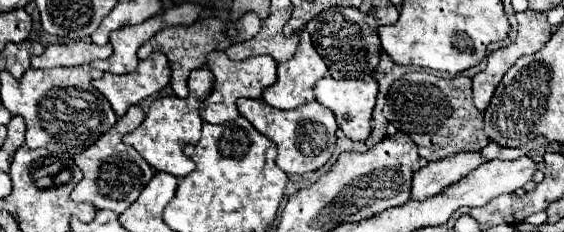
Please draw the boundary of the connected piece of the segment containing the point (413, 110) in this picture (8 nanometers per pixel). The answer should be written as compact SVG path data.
M423 70L409 72L391 86L383 116L399 132L409 134L419 146L419 154L429 162L445 160L445 156L457 152L479 152L489 144L483 132L483 114L473 104L471 80L465 76L437 78Z

